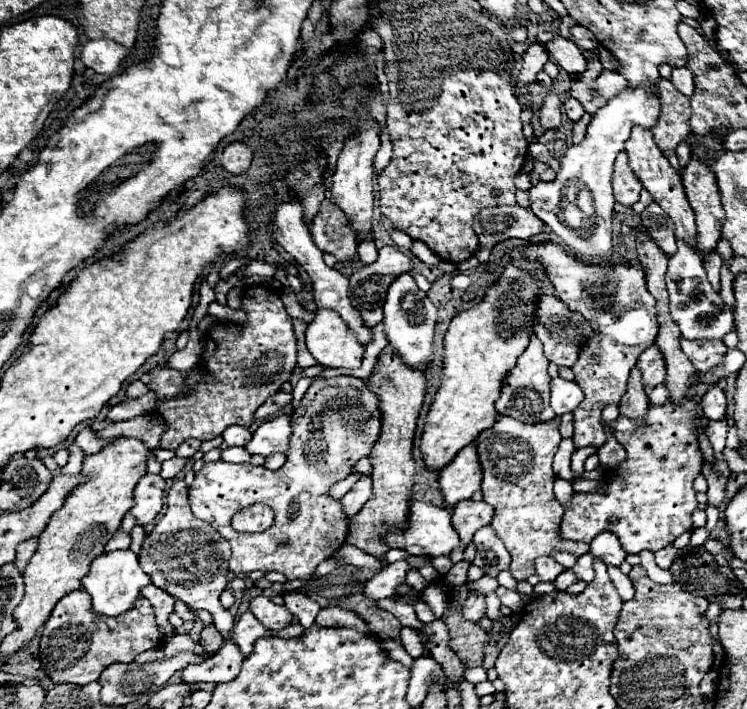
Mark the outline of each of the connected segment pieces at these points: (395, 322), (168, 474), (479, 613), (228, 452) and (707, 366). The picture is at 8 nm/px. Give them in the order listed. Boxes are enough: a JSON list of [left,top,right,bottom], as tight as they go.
[[383,273,437,371],[161,457,185,479],[463,595,485,623],[221,447,251,463],[681,337,727,373]]

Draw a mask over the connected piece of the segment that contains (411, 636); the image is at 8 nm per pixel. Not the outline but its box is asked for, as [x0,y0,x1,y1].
[399,627,427,657]

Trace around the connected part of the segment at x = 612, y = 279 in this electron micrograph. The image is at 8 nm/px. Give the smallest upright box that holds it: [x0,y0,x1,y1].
[527,245,659,447]

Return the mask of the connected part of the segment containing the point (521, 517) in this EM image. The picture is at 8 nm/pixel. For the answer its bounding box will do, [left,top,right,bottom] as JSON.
[473,417,589,581]

